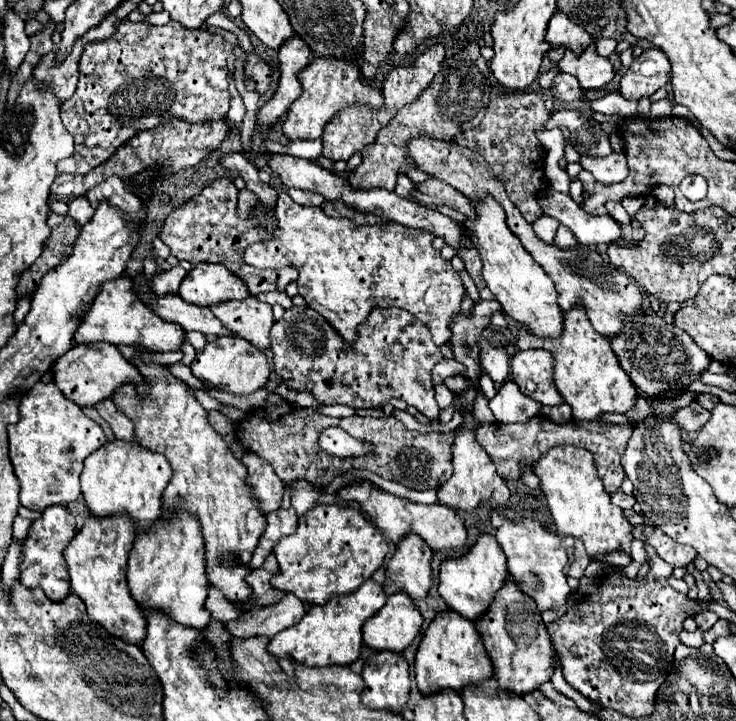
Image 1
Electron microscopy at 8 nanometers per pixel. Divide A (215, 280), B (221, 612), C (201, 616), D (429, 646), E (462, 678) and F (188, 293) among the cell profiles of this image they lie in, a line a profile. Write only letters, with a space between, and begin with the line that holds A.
A F
B
C
D E

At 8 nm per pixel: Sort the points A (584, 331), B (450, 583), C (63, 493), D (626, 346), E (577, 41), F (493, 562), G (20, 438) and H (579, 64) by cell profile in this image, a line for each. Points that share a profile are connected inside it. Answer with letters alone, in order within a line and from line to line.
A
B F
C G
D
E
H

